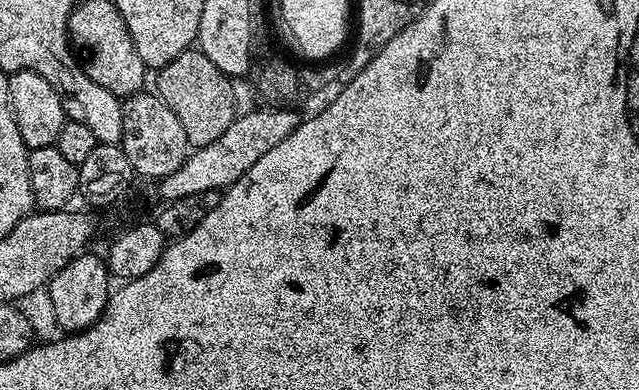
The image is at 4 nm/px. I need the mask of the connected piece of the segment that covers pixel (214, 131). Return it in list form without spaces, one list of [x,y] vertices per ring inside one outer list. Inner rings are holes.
[[[198,50],[183,52],[173,62],[158,69],[159,88],[157,95],[163,99],[165,106],[177,114],[181,127],[185,129],[185,138],[192,149],[209,146],[209,142],[217,142],[225,130],[235,121],[232,81],[205,54]]]

